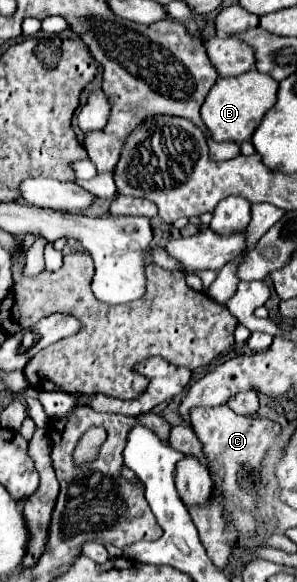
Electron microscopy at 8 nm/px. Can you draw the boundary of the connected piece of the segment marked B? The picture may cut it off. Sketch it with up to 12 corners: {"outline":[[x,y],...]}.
{"outline":[[249,70],[219,78],[201,118],[215,142],[253,136],[277,88]]}

